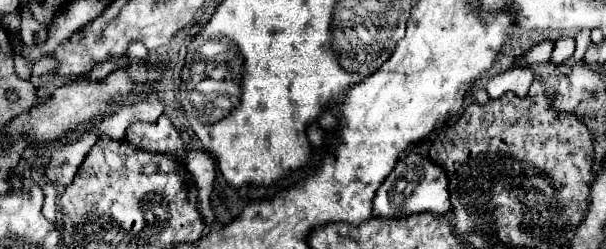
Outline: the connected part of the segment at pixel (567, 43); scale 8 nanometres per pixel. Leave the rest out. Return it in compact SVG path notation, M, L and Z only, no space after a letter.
M563 36L563 38L559 38L559 40L557 40L557 44L555 44L555 50L553 50L551 62L561 64L563 60L571 58L571 56L573 56L573 52L575 52L575 40L573 40L573 38Z

